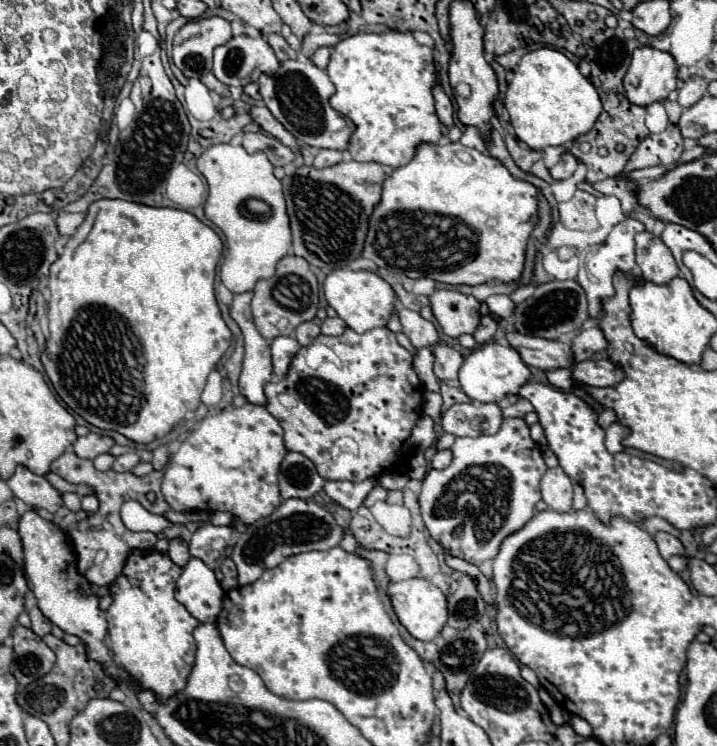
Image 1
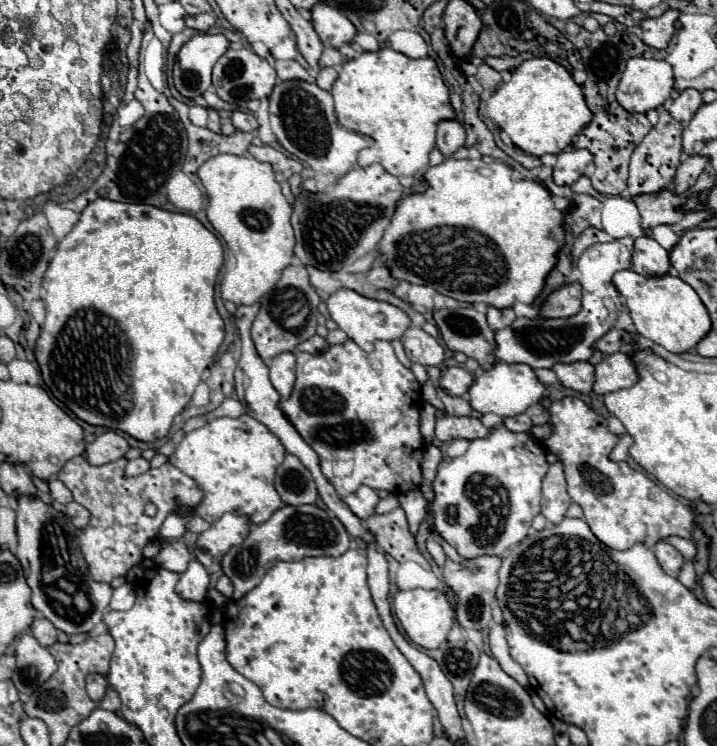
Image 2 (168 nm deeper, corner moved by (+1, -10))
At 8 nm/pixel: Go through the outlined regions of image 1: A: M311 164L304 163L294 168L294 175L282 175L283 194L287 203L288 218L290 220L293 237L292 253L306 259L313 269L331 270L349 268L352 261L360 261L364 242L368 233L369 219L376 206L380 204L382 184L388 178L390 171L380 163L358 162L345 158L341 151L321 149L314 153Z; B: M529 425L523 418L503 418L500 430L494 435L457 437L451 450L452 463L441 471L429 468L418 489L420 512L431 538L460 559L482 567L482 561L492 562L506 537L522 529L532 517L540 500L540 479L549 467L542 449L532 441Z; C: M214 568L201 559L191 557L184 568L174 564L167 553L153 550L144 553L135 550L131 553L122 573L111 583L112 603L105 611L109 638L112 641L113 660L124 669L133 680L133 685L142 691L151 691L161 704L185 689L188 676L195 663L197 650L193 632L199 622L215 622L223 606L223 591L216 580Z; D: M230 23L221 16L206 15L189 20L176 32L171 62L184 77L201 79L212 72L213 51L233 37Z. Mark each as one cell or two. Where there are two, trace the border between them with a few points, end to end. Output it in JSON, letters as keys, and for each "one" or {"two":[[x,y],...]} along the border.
{"A":{"two":[[345,158],[325,168],[316,168],[308,164]]},"B":"one","C":{"two":[[183,568],[175,581],[174,597],[198,622]]},"D":"one"}

